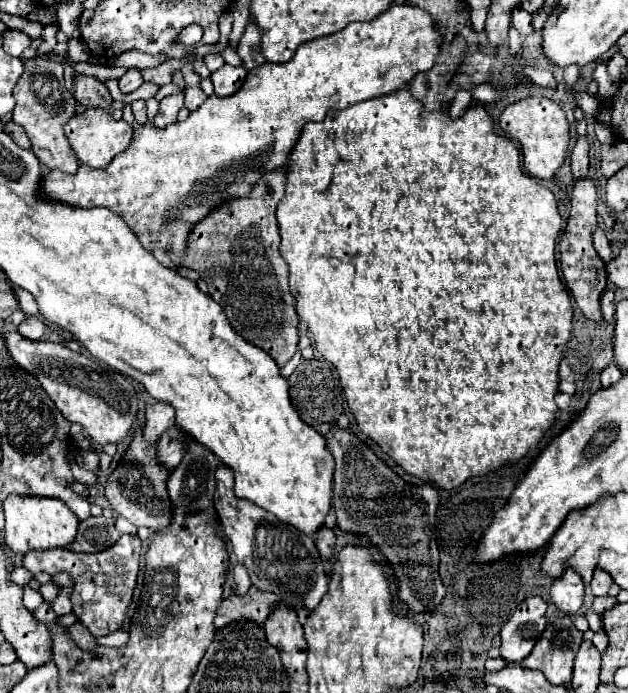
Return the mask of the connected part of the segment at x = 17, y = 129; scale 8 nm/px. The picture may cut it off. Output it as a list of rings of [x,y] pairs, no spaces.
[[[13,121],[8,122],[4,126],[4,132],[23,149],[29,149],[29,137],[27,137],[23,127],[17,125]]]

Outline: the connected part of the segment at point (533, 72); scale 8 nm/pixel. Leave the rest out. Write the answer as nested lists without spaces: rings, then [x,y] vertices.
[[[539,67],[539,69],[525,69],[525,75],[529,75],[529,79],[541,87],[557,87],[557,79],[553,75],[551,69]]]

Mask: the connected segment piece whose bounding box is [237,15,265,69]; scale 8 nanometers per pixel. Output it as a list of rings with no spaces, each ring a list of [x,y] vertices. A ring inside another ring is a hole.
[[[249,15],[249,21],[247,21],[247,27],[245,27],[245,33],[239,41],[237,51],[239,51],[247,69],[253,69],[253,67],[259,67],[265,63],[265,57],[263,57],[261,47],[259,47],[259,27],[255,25],[251,15]]]

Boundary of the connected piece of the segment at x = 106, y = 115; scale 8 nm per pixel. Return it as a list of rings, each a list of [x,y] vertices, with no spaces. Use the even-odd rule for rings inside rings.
[[[91,107],[91,109],[85,109],[83,113],[73,115],[73,119],[69,119],[69,123],[65,125],[65,135],[71,147],[75,149],[79,161],[93,169],[99,169],[99,167],[105,167],[115,155],[123,153],[129,147],[133,139],[133,127],[125,119],[115,121],[109,111]]]

